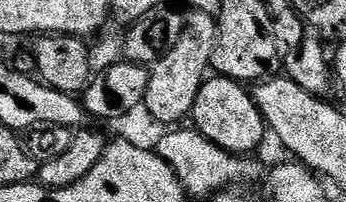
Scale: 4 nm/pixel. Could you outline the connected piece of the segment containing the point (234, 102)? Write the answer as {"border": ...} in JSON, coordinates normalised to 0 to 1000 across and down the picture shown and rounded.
{"border":[[[630,371],[590,396],[572,441],[569,490],[555,540],[555,604],[575,658],[627,708],[656,752],[682,767],[714,767],[714,752],[743,733],[763,668],[772,668],[769,599],[751,564],[728,465],[694,406],[662,396]]]}

